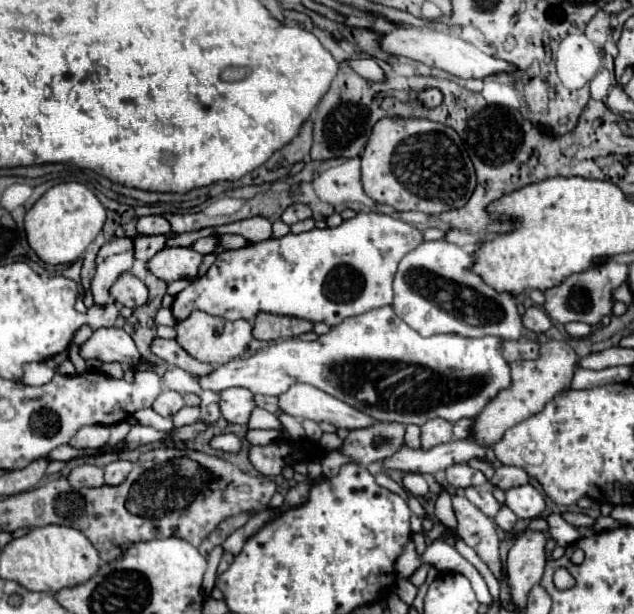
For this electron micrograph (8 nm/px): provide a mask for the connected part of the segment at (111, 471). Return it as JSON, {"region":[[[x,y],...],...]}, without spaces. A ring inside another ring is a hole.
{"region":[[[115,460],[115,462],[107,464],[105,466],[105,482],[111,486],[121,484],[127,478],[127,474],[131,472],[131,468],[133,468],[133,464],[127,460]]]}

